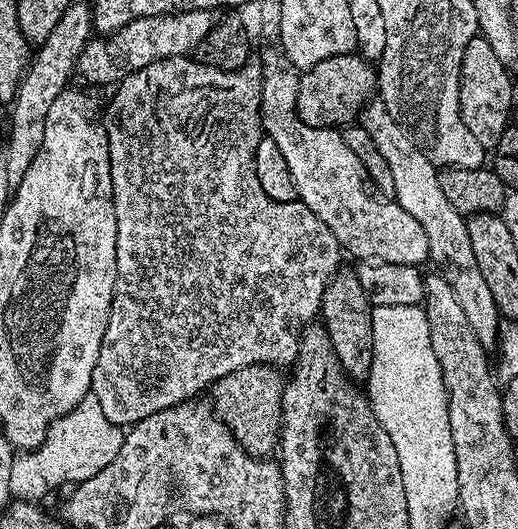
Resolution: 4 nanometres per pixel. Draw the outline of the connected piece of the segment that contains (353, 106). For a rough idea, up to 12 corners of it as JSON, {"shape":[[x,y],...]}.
{"shape":[[360,52],[301,73],[307,127],[356,122],[377,70]]}

